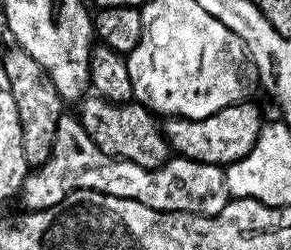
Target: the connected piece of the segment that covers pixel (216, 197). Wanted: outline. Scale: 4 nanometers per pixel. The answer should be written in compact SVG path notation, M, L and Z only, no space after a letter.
M64 115L56 123L56 139L50 158L43 165L31 168L27 172L20 194L20 202L22 201L23 205L21 208L26 211L47 209L60 203L78 189L95 189L101 193L114 195L116 198L132 199L134 202L143 203L146 207L152 207L153 210L163 210L166 213L196 213L203 217L214 217L230 200L225 170L221 166L172 157L156 170L140 167L131 161L105 155L104 151L100 151L100 147L96 147L96 143L92 143L88 131L84 131L82 122L77 116Z

